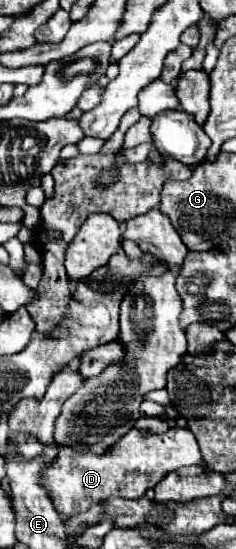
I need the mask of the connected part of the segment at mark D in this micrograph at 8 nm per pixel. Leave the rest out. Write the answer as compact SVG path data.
M174 427L162 435L144 435L138 429L130 429L116 447L104 455L60 447L54 463L44 469L42 481L50 491L58 513L72 517L112 495L122 499L140 499L148 489L156 487L164 475L188 465L202 465L200 447L190 429Z

